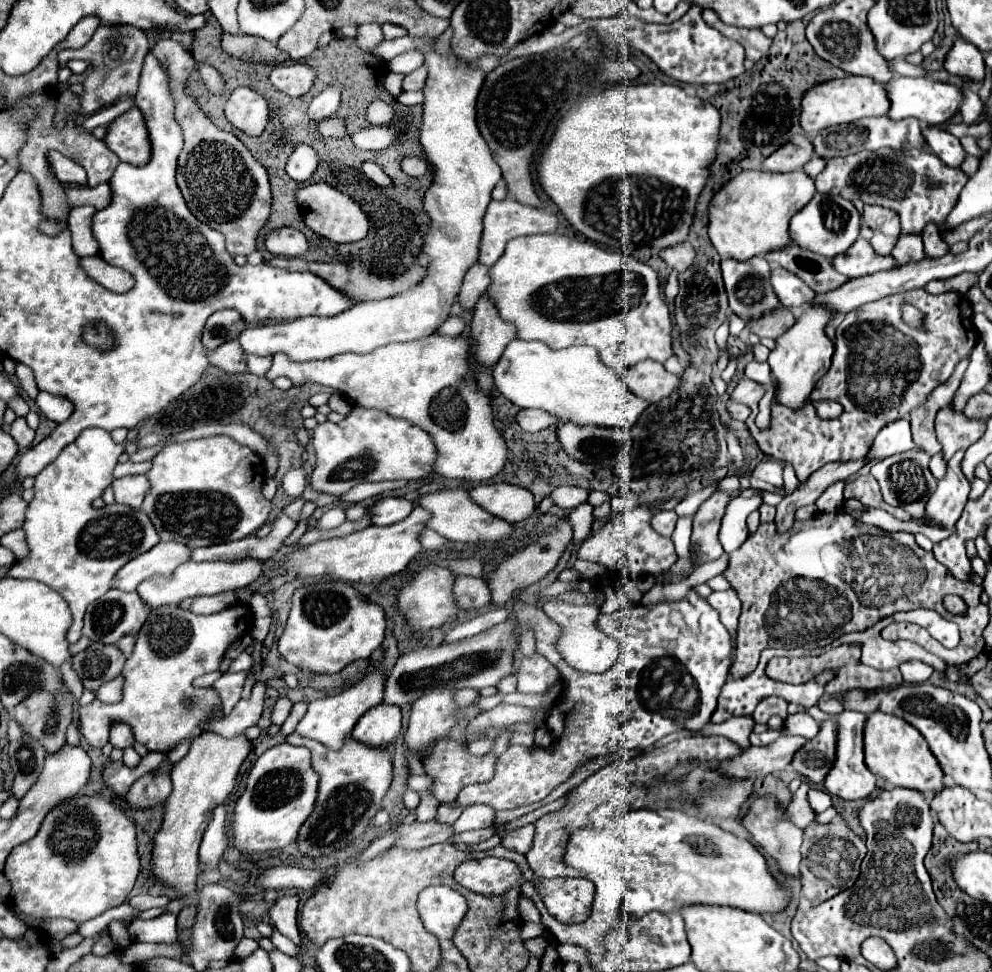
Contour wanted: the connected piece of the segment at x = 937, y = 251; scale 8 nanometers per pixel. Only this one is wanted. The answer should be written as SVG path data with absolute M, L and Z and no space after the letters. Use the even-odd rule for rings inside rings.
M929 223L929 227L923 231L923 243L927 257L943 257L949 253L949 245L939 237L935 223Z

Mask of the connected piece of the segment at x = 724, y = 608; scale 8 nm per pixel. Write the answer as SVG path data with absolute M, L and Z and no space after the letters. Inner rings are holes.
M733 589L711 593L707 601L709 601L709 605L711 605L713 609L717 609L719 617L721 617L721 623L723 623L723 625L727 627L727 631L731 633L731 644L733 645L733 651L730 657L731 661L733 662L736 651L735 625L737 625L737 619L739 619L741 601L735 597L735 591L733 591Z

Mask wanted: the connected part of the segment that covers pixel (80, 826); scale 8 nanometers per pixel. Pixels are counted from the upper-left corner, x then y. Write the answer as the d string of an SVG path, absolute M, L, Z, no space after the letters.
M77 795L71 801L65 801L63 805L55 807L45 817L39 833L31 841L11 851L3 873L12 885L8 899L21 917L67 917L77 923L83 923L111 907L119 907L133 889L133 883L139 873L135 825L125 815L125 811L113 801Z

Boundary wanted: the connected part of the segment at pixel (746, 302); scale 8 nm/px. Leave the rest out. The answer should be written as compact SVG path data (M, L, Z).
M753 257L751 261L731 261L731 259L723 259L721 265L723 271L723 281L725 281L725 289L727 289L727 297L729 297L729 307L735 315L739 315L741 319L745 319L747 323L761 319L765 313L771 313L775 309L781 307L781 301L777 299L773 287L771 287L771 267L767 261L763 261L763 257Z

